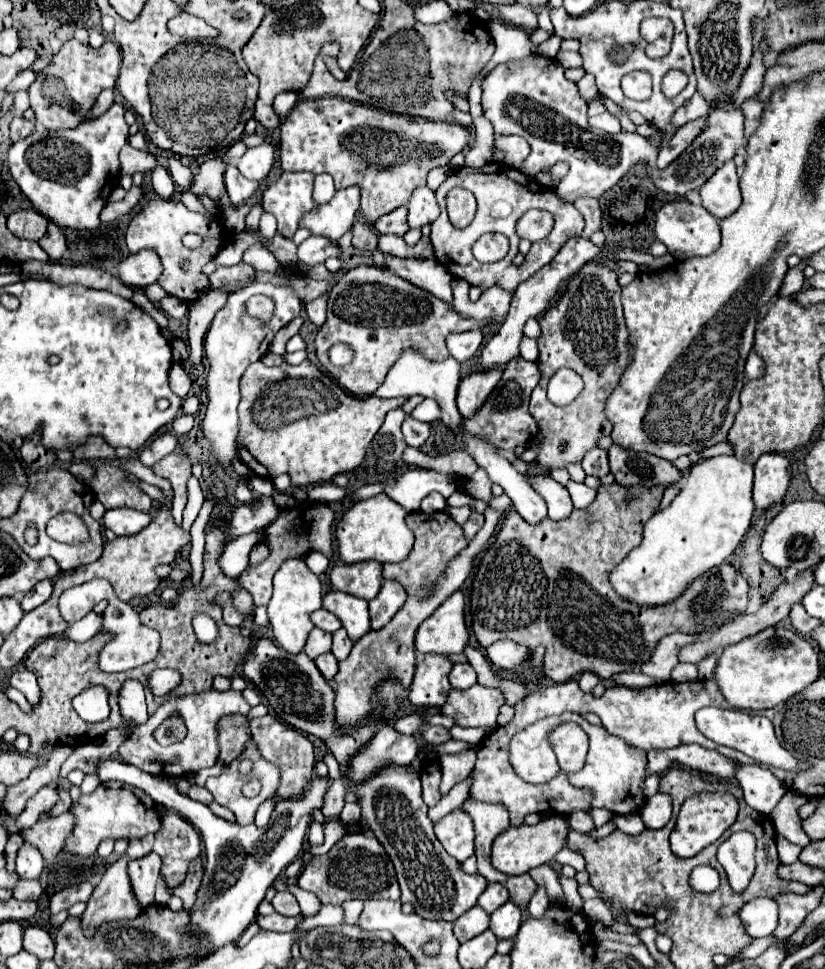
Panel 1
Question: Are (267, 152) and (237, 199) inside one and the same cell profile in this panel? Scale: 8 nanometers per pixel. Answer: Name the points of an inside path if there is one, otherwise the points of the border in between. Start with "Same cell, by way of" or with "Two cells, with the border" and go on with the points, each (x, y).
Two cells, with the border (237, 165), (238, 170), (246, 178), (248, 178), (248, 180), (262, 182)

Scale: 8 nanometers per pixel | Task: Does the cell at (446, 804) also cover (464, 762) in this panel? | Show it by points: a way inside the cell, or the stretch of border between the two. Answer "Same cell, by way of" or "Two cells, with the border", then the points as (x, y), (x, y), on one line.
Two cells, with the border (443, 795), (448, 794), (448, 792), (450, 792), (450, 790), (456, 784), (459, 784), (460, 782), (467, 780), (468, 778)

